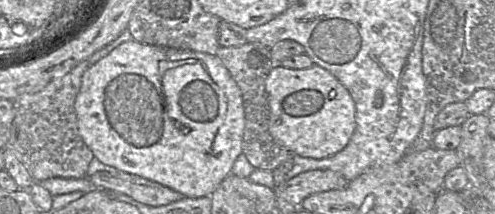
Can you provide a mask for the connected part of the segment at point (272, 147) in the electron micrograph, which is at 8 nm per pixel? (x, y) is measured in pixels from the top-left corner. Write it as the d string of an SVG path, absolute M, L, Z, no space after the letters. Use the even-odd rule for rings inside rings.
M251 42L234 47L220 46L216 56L229 71L241 91L245 115L242 153L254 169L275 170L281 163L293 156L291 151L277 141L269 132L269 108L265 80L270 71L279 63L273 61L270 48Z

